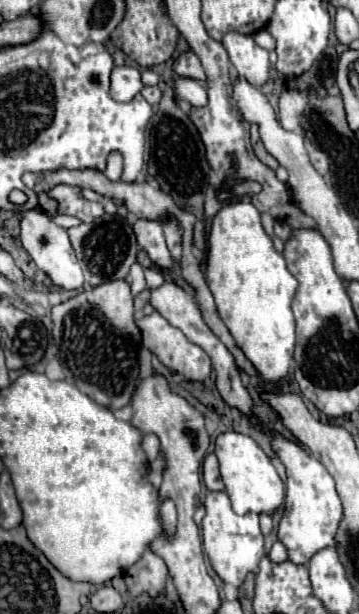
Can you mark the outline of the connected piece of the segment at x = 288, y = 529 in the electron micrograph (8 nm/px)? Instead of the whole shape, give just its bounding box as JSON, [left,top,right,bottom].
[273,436,341,564]

